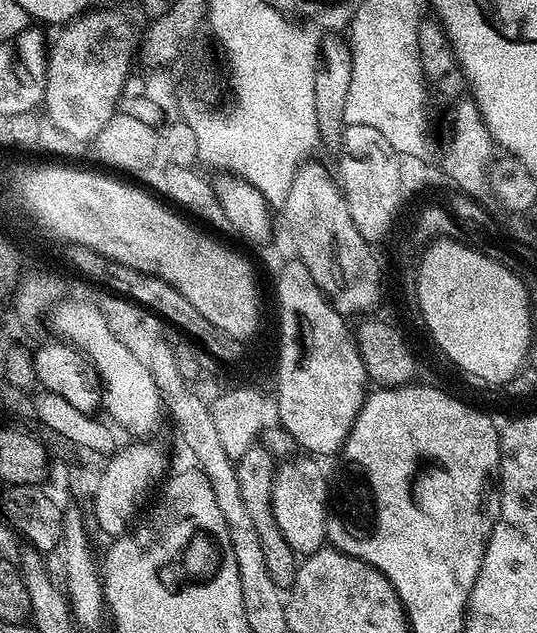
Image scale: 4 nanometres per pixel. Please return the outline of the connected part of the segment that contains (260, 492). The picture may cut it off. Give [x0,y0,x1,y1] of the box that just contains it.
[235,443,300,591]

